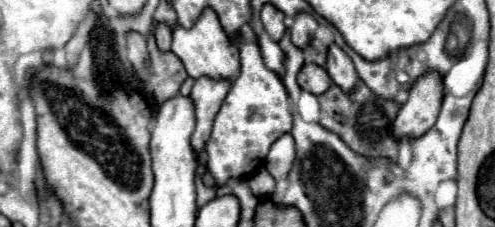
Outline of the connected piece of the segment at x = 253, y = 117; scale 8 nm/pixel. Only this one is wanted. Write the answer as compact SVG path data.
M241 42L241 74L233 82L219 114L215 116L207 150L207 170L215 178L215 186L227 184L231 178L249 178L255 174L269 154L269 148L285 132L291 132L293 118L289 112L289 96L279 74L265 68L259 44Z

